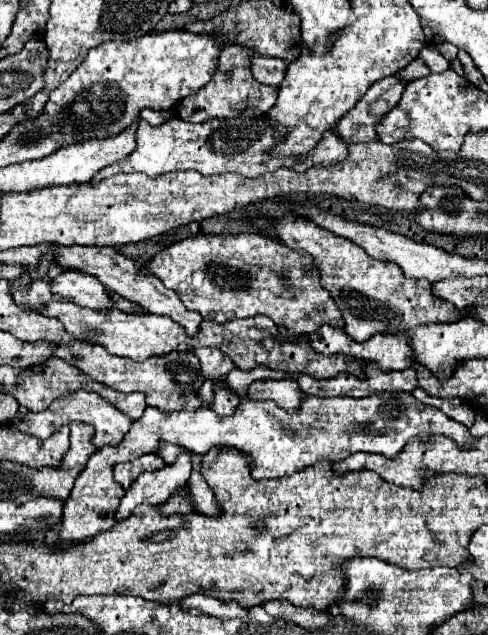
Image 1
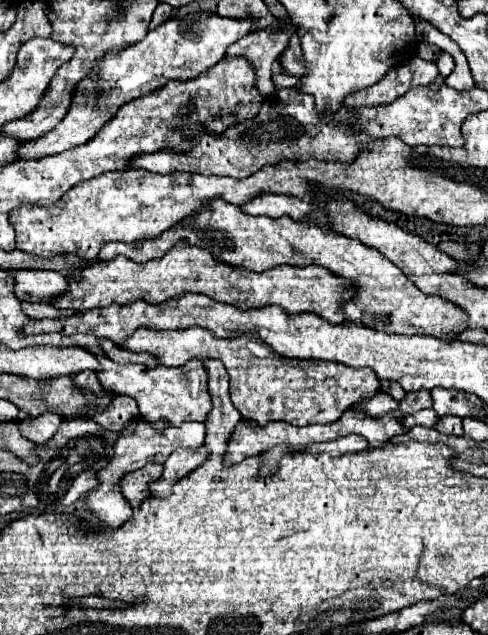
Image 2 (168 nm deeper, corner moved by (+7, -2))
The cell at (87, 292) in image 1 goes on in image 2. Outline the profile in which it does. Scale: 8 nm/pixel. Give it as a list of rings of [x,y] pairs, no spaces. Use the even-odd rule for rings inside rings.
[[[16,269],[10,271],[14,277],[14,291],[20,301],[48,303],[66,291],[68,281],[58,271],[46,269]]]

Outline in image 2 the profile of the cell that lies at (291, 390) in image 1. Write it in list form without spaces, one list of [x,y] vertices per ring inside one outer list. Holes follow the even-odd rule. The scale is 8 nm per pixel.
[[[198,327],[158,333],[154,333],[154,329],[138,329],[138,333],[134,333],[124,347],[138,353],[148,351],[168,367],[186,365],[190,359],[222,361],[230,375],[232,403],[242,417],[256,421],[260,427],[270,421],[286,421],[296,427],[310,423],[332,423],[354,403],[372,399],[380,389],[376,373],[368,367],[356,369],[316,359],[288,359],[274,353],[264,341],[258,341],[254,333],[246,333],[236,339],[216,339],[212,333]]]

